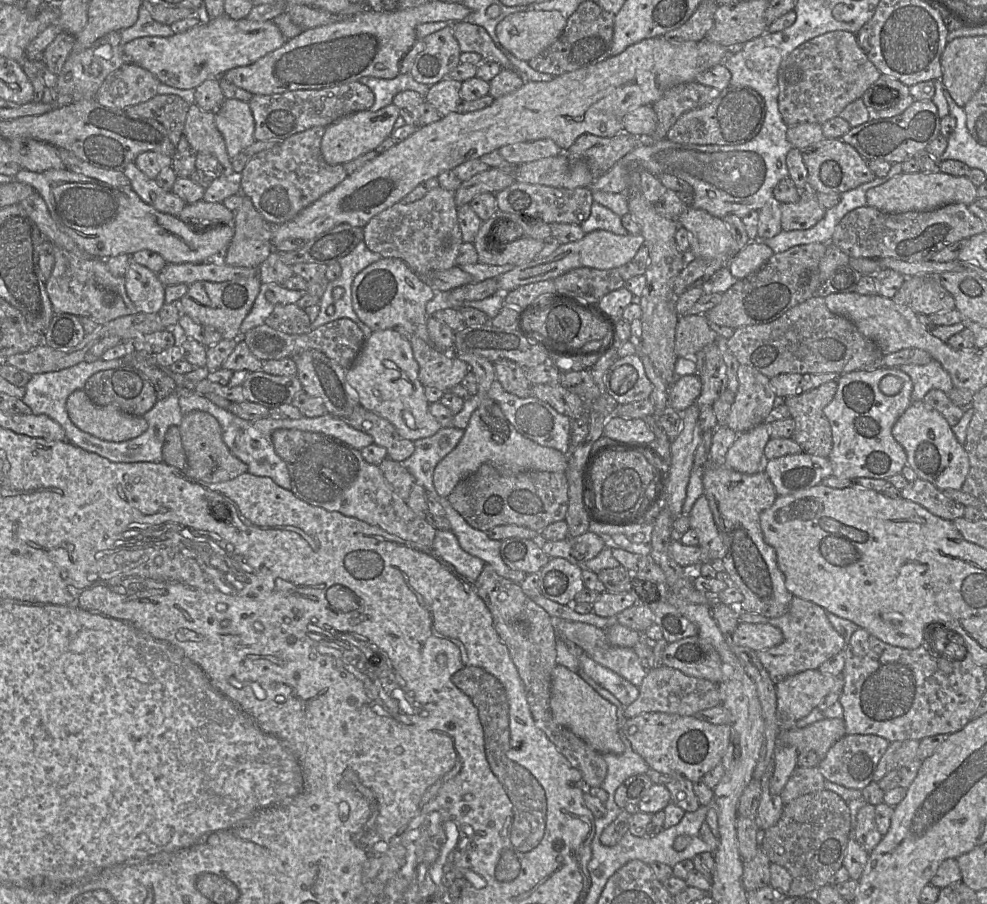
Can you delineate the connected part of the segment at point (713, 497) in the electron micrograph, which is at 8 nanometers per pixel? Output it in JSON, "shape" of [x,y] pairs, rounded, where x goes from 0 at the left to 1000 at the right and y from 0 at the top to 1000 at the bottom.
{"shape":[[[734,512],[717,513],[712,523],[712,546],[717,553],[723,577],[736,605],[732,618],[740,644],[753,658],[748,669],[750,676],[768,678],[777,684],[795,679],[803,658],[795,648],[795,637],[788,627],[785,607],[774,597],[770,569],[787,551],[780,529],[773,519],[756,524],[737,518]]]}

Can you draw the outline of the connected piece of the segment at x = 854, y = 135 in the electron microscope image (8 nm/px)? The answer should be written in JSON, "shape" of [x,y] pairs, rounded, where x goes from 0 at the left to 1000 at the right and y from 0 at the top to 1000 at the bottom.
{"shape":[[[943,111],[926,112],[915,125],[903,131],[881,132],[862,142],[851,154],[862,160],[877,178],[915,180],[934,166],[952,147],[952,129]]]}

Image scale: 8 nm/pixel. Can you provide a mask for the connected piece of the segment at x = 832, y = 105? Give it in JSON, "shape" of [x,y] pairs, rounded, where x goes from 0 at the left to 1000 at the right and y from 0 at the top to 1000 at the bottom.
{"shape":[[[857,34],[836,37],[815,46],[790,70],[787,81],[789,124],[798,140],[812,136],[833,138],[837,134],[850,128],[862,113],[870,108],[873,110],[875,102],[892,83],[893,80],[880,67],[870,52],[866,38]]]}

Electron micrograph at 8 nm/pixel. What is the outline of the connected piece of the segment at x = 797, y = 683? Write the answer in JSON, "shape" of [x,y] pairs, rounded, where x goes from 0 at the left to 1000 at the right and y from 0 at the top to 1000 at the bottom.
{"shape":[[[820,740],[786,752],[787,792],[790,809],[805,805],[806,799],[828,783],[843,763],[847,749]]]}

